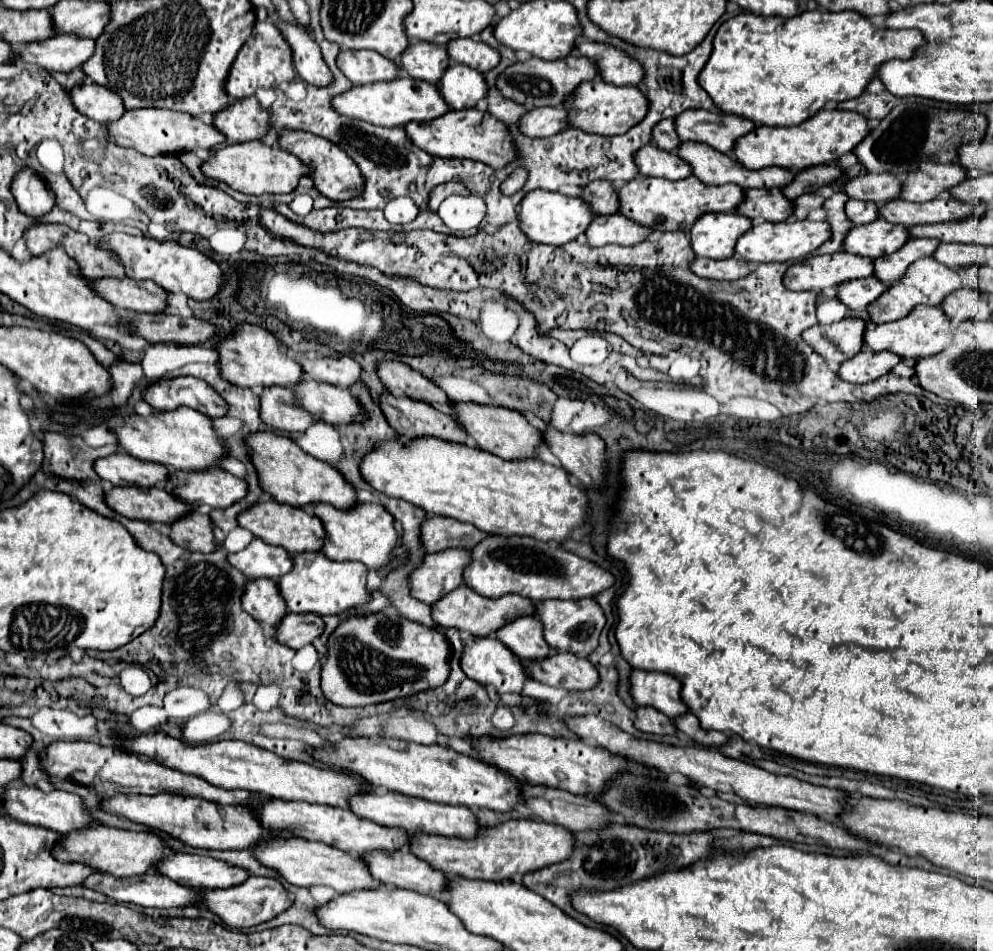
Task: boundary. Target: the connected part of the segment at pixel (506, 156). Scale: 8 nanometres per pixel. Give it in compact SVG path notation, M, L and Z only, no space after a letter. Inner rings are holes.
M468 108L468 110L452 110L432 122L410 122L406 126L408 138L424 152L440 158L468 158L488 164L494 170L506 168L512 160L518 158L518 150L514 146L512 134L504 122L494 118L488 112Z

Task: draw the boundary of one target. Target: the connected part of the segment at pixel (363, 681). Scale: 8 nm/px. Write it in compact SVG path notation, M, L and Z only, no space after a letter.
M384 612L368 616L348 616L328 638L328 658L322 662L320 684L324 698L336 706L366 706L378 704L394 698L406 698L422 690L442 686L448 680L450 648L446 638L418 622L412 622L404 616L386 616Z

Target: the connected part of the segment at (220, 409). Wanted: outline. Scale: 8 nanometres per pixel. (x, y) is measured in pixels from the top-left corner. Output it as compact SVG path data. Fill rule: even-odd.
M192 376L152 382L142 392L142 400L162 412L174 410L178 406L190 406L210 418L220 418L228 412L228 406L220 398L220 394L216 394L212 386Z

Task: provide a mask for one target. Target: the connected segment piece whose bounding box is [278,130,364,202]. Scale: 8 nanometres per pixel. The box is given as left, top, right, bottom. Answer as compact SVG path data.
M284 130L280 134L280 148L298 156L304 164L312 166L312 180L318 192L322 192L326 198L334 200L334 202L344 202L350 198L356 198L362 194L364 190L364 176L360 174L360 168L356 166L356 162L352 162L352 158L348 158L348 154L344 154L342 148L338 148L336 144L328 142L326 138L314 136L310 132L294 132L294 130Z

